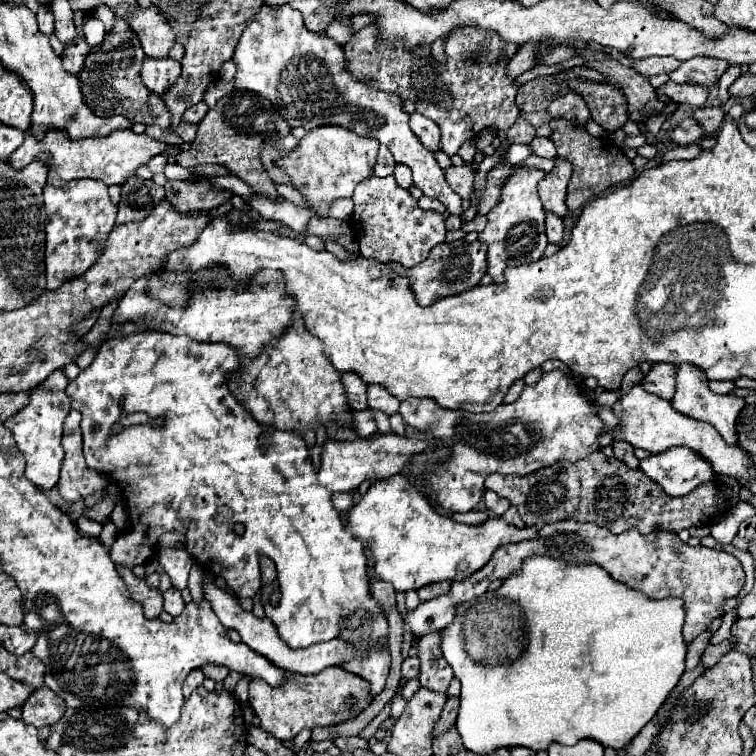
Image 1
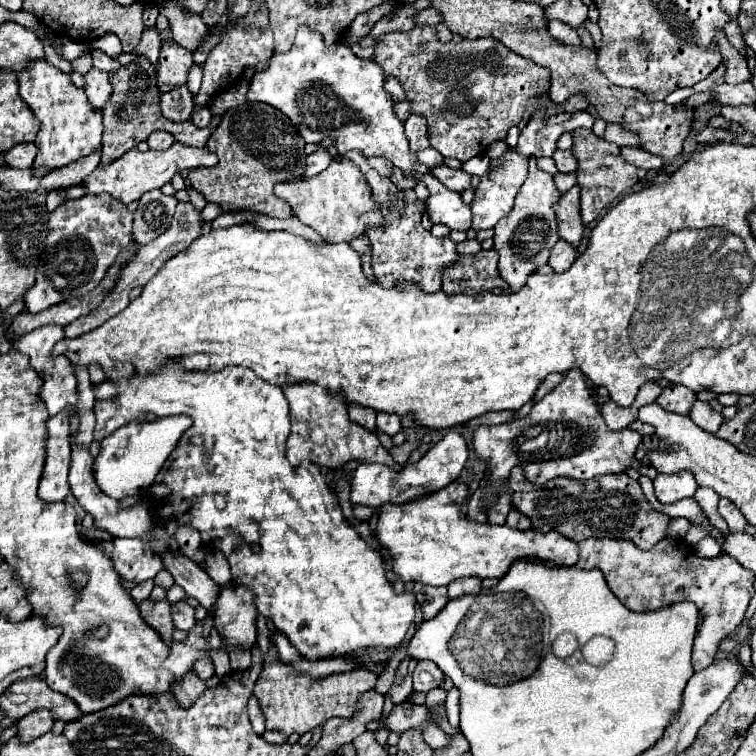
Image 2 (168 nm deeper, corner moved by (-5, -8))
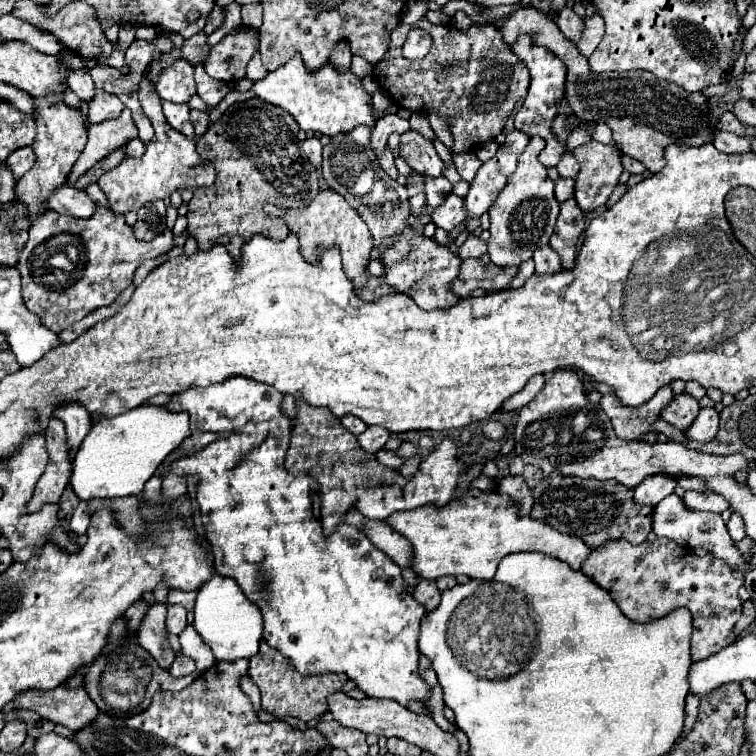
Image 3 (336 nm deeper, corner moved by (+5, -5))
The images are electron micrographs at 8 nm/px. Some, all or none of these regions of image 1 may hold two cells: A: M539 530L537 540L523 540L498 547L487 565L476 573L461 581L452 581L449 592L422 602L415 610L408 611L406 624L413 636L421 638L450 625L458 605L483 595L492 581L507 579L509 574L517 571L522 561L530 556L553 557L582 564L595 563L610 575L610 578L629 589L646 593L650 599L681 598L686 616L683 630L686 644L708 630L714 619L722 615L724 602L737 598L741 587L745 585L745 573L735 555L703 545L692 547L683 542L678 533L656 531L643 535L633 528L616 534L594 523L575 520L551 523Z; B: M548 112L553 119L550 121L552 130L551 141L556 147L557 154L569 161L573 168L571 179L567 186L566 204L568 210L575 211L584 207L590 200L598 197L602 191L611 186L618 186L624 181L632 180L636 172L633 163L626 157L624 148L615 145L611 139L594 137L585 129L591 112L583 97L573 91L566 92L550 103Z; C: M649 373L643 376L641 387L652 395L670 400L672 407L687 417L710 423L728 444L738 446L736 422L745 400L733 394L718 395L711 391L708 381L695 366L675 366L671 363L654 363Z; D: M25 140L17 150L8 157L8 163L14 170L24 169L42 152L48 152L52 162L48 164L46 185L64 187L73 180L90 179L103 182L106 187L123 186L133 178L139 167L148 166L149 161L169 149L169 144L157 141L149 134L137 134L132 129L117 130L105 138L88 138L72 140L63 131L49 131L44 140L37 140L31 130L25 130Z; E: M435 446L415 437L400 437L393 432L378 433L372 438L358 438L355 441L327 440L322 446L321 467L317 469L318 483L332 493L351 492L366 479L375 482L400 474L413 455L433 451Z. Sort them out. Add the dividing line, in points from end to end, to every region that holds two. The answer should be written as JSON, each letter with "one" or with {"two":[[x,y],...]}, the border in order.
{"A":"one","B":{"two":[[553,118],[566,118],[584,128]]},"C":{"two":[[676,366],[675,389],[670,400]]},"D":"one","E":"one"}

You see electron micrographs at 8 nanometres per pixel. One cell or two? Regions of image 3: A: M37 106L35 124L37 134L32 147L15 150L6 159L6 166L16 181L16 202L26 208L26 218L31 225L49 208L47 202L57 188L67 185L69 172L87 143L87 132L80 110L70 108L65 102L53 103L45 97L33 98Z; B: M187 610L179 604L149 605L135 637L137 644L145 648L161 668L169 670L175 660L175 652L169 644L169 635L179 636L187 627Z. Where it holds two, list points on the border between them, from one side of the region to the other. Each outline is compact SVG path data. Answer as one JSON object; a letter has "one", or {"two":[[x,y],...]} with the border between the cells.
{"A":{"two":[[32,147],[35,158],[34,163],[16,181]]},"B":{"two":[[167,605],[164,623],[169,634]]}}

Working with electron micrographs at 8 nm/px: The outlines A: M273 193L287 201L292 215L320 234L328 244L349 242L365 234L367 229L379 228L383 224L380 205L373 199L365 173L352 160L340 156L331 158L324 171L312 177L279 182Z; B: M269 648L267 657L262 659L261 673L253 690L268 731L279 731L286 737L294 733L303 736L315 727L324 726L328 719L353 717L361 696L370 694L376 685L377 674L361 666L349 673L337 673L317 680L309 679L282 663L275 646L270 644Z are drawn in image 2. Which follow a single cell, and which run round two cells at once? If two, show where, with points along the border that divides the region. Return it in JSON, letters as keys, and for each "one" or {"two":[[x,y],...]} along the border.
{"A":"one","B":"one"}

